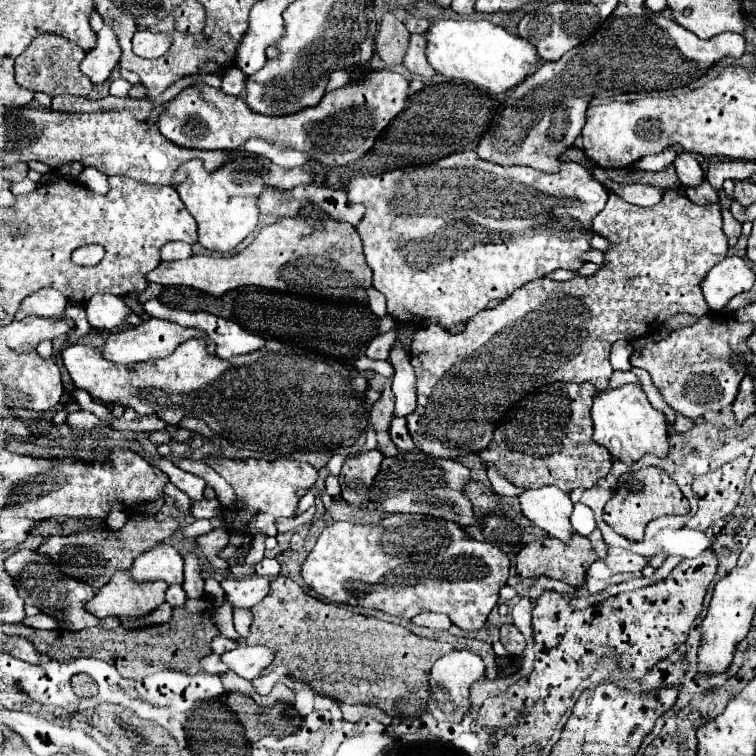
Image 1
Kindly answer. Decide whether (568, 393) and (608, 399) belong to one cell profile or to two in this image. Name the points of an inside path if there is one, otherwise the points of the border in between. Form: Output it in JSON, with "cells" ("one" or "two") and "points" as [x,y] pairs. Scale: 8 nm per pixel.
{"cells":"two","points":[[598,391],[598,394],[594,397],[590,413],[594,426],[593,436],[599,444],[607,448],[612,456]]}

